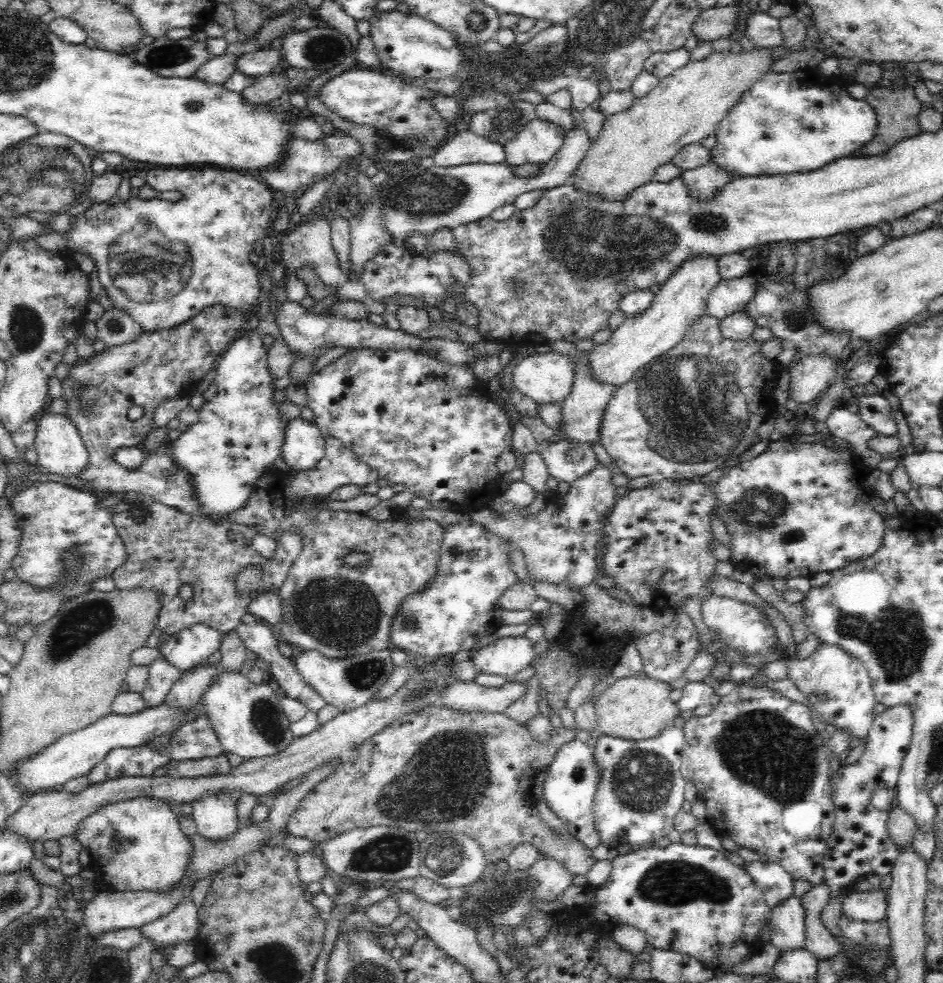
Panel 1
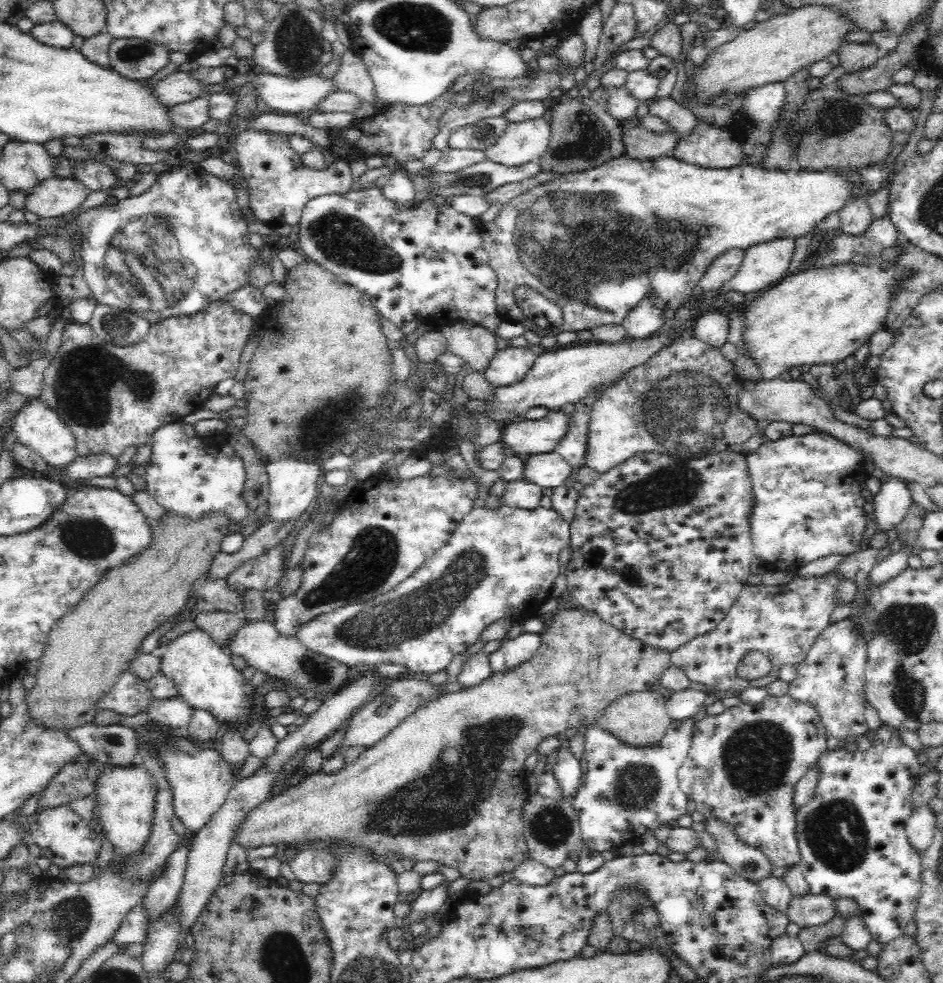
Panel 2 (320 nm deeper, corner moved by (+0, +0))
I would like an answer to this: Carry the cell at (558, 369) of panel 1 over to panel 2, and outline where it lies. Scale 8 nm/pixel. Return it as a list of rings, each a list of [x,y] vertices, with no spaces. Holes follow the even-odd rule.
[[[528,346],[497,349],[482,375],[494,388],[514,385],[532,368],[536,357]]]

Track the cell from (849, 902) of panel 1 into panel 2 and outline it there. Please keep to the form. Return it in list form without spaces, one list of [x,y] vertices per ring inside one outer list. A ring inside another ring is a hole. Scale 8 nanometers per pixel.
[[[802,894],[802,896],[792,896],[786,914],[789,922],[798,924],[801,928],[808,926],[818,926],[834,918],[836,907],[834,899],[823,894]]]

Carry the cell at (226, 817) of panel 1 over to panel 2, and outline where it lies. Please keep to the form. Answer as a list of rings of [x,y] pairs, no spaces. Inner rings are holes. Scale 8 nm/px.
[[[151,719],[130,729],[134,731],[133,748],[150,747],[150,754],[163,763],[164,774],[172,789],[172,809],[176,818],[182,821],[188,833],[204,828],[220,810],[236,781],[229,764],[216,749],[192,745],[188,737],[174,735],[170,732],[171,727]]]

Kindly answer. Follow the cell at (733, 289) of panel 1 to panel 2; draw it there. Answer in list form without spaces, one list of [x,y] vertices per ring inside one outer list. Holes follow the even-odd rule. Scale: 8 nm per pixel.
[[[782,237],[747,248],[738,272],[723,284],[722,290],[748,294],[764,291],[781,281],[794,256],[795,240]]]

